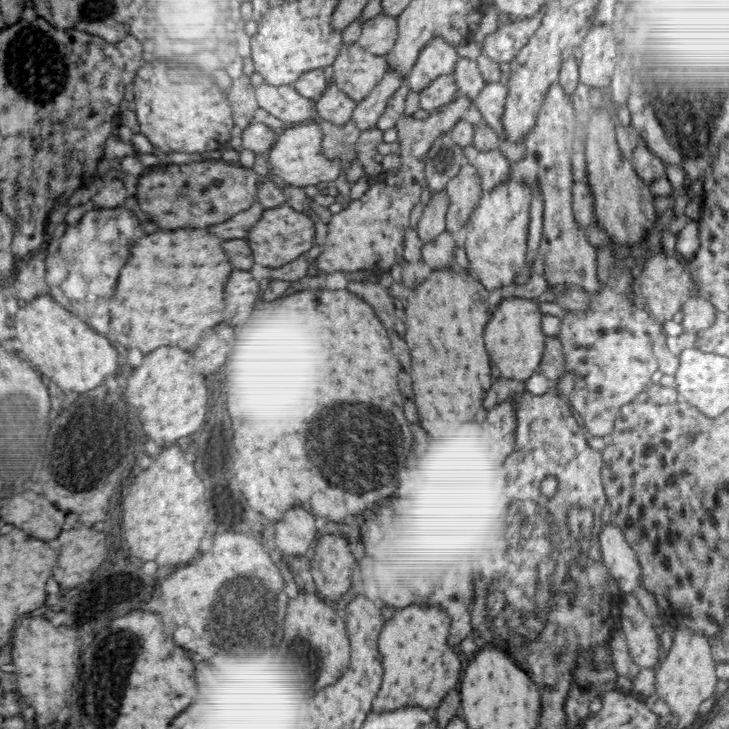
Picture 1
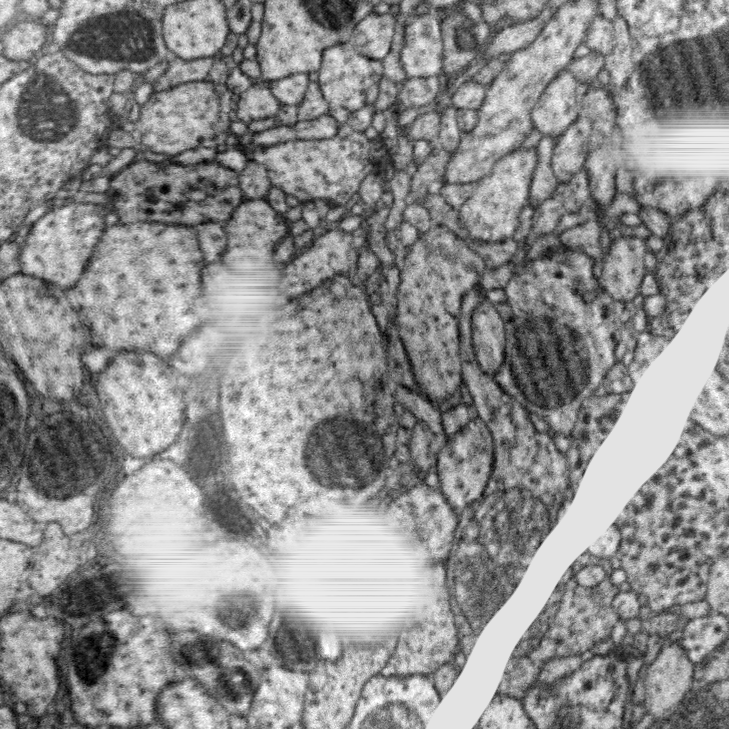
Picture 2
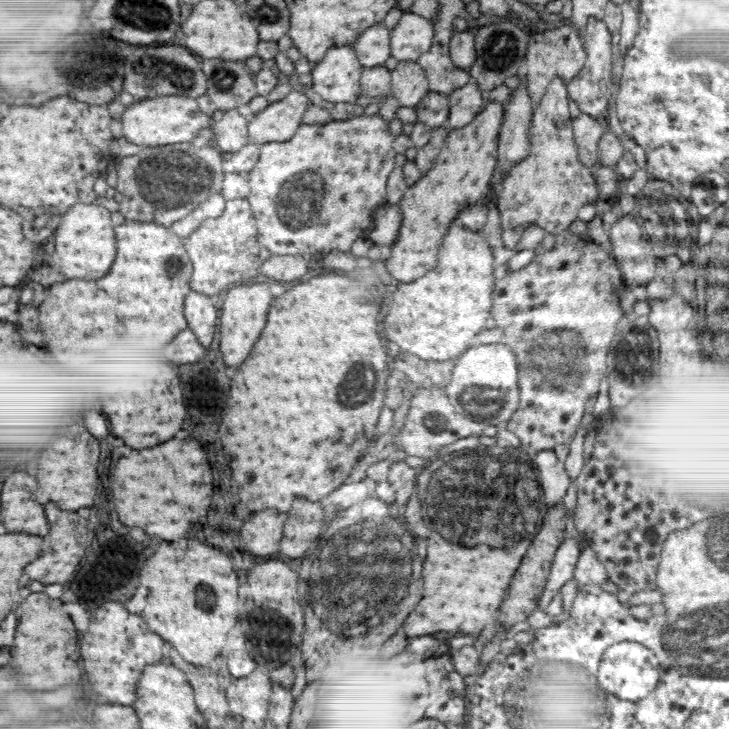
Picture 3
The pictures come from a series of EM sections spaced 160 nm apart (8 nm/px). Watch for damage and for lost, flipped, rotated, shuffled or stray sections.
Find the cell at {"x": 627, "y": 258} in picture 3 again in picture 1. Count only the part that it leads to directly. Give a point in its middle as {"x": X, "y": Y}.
{"x": 666, "y": 284}

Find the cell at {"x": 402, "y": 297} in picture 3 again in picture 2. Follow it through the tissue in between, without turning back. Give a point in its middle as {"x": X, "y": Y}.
{"x": 439, "y": 267}

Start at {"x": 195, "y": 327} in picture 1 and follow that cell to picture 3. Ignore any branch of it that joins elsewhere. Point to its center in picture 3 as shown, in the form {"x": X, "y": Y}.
{"x": 153, "y": 274}

